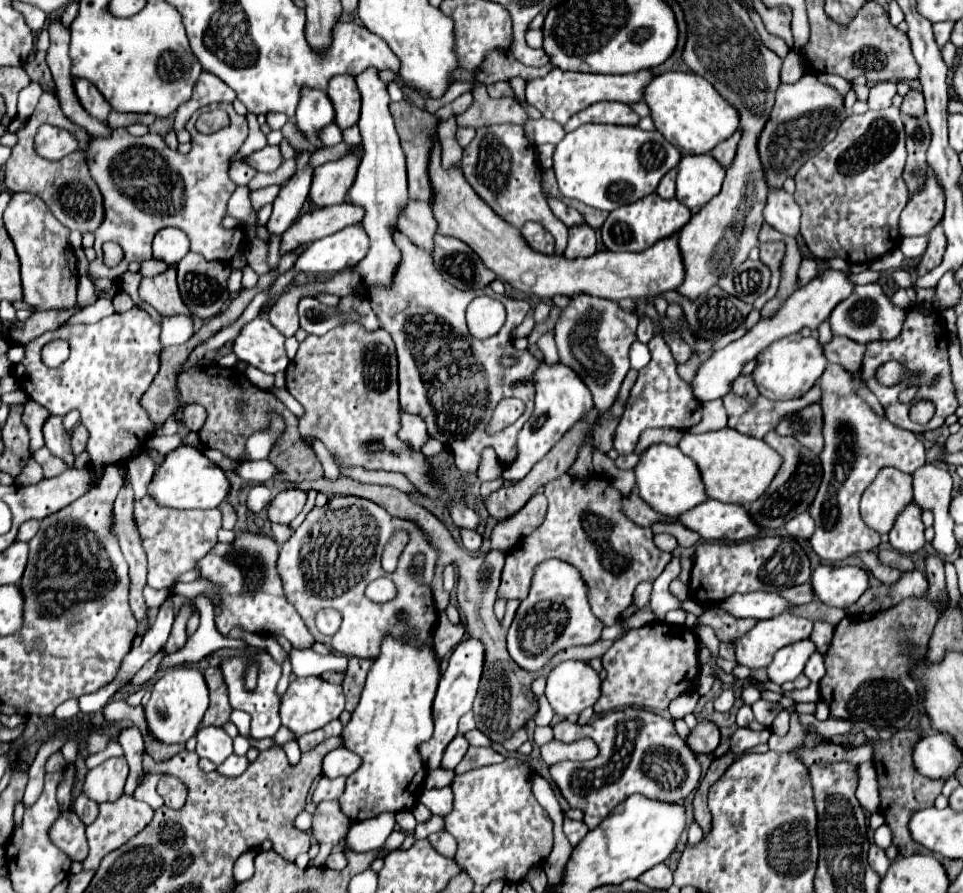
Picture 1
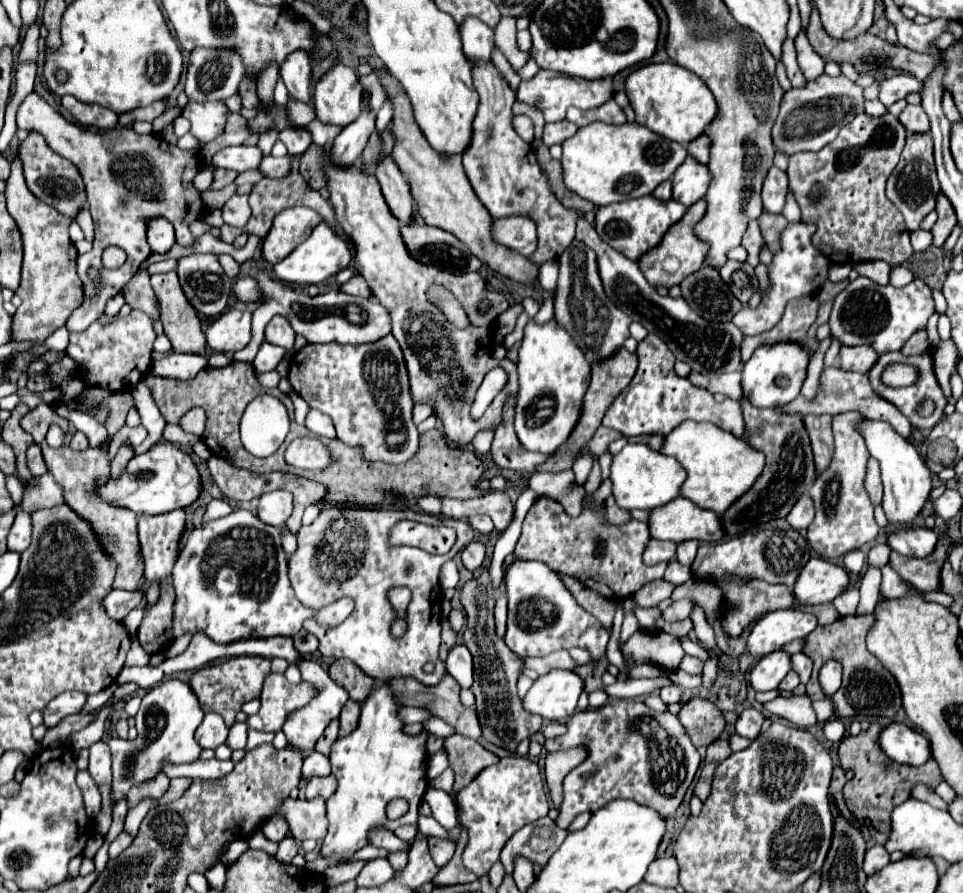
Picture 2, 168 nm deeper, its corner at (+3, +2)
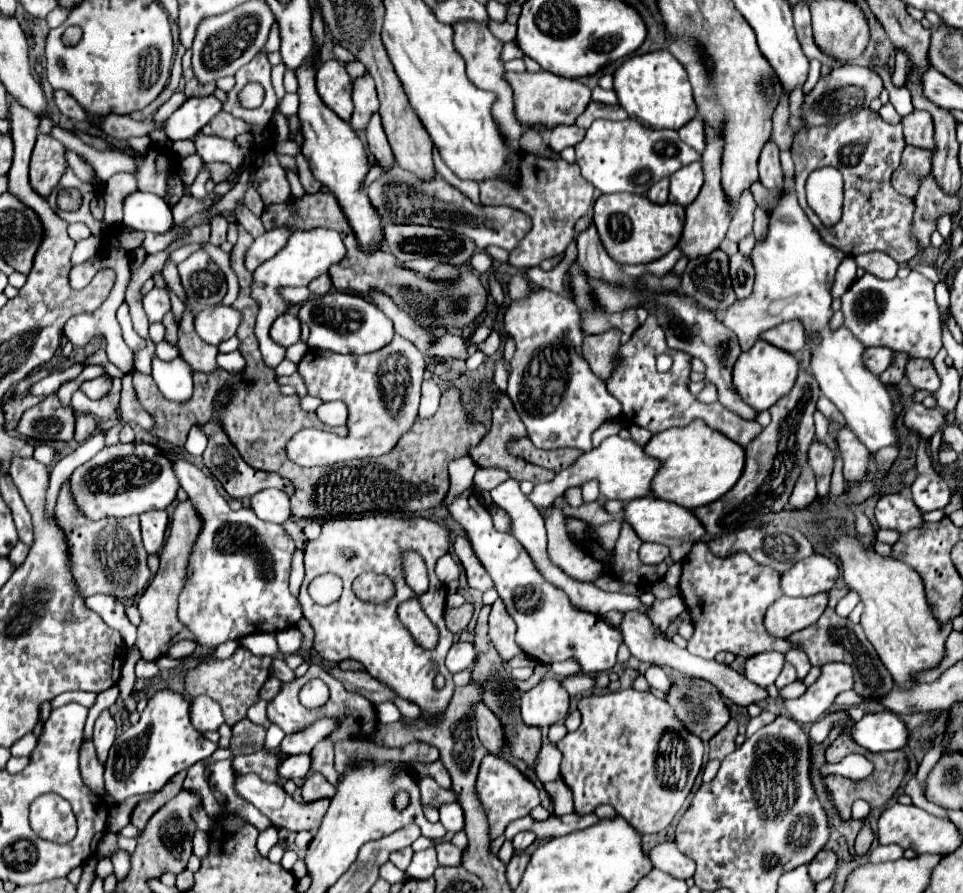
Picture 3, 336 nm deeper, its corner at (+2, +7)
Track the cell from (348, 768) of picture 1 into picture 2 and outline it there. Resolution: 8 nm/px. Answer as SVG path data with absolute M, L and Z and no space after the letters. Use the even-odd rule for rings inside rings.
M312 751L304 757L302 765L302 777L316 777L316 775L330 775L330 761L326 755Z

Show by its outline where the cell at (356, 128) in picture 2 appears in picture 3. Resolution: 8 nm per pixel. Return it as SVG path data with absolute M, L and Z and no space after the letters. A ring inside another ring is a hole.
M363 76L355 80L353 102L355 102L355 112L349 120L349 126L355 132L361 132L367 128L367 120L371 120L371 116L379 110L379 100L377 100L377 92L371 76Z

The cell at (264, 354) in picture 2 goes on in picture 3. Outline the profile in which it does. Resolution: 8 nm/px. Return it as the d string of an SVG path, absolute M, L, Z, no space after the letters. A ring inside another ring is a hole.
M327 228L295 230L287 246L277 256L263 262L253 272L253 298L259 302L255 336L259 340L259 350L263 354L263 360L269 368L277 368L277 364L285 358L286 353L286 348L275 343L269 333L273 320L287 310L287 302L277 294L277 288L279 286L307 286L313 278L327 274L333 264L339 264L339 260L343 260L343 256L345 256L345 246L339 232L327 230Z

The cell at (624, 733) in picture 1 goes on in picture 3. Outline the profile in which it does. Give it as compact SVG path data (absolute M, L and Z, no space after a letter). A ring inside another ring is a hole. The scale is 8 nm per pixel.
M629 688L583 696L579 700L579 712L583 716L581 726L557 742L557 748L563 754L561 778L573 792L575 814L589 814L599 804L611 804L617 814L643 834L665 830L683 806L693 788L695 776L701 770L703 742L683 728L683 722L665 700L659 700L651 692L637 692Z

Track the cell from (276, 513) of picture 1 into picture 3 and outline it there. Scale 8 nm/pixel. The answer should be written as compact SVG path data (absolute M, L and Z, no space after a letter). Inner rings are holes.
M263 490L251 496L251 508L255 514L273 524L283 524L291 512L289 512L289 496L283 490Z

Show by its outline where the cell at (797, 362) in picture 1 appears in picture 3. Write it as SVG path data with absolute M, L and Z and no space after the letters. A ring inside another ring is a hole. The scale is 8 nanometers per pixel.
M757 340L755 346L743 352L735 362L733 384L745 404L749 404L755 410L769 410L777 400L781 400L783 396L787 396L787 392L791 392L797 374L799 374L799 360L795 354L783 352L773 344L767 344L765 340Z

